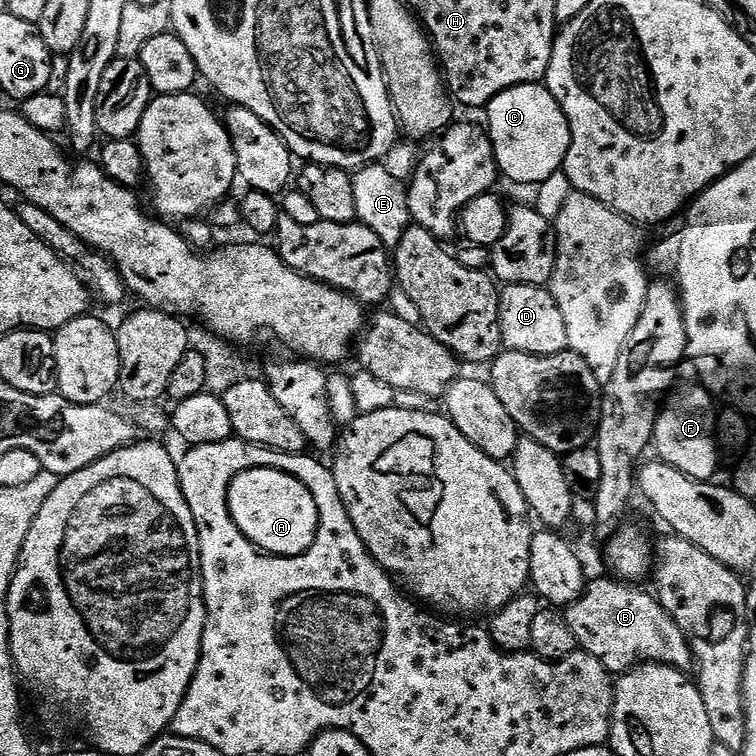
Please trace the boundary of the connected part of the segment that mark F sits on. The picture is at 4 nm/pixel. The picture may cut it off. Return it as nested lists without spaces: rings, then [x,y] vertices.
[[[682,384],[663,401],[652,435],[654,452],[656,448],[655,455],[674,466],[684,476],[708,482],[715,477],[712,475],[719,470],[720,464],[722,465],[720,445],[716,442],[718,408],[712,405],[713,393],[703,384]]]

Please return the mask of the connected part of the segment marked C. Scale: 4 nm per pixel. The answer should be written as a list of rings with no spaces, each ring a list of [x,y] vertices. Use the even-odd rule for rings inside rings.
[[[543,83],[520,84],[517,88],[498,94],[486,106],[487,112],[486,131],[488,137],[492,139],[492,145],[496,151],[496,166],[502,173],[503,179],[505,176],[506,179],[513,180],[516,184],[539,186],[542,182],[546,182],[546,178],[550,178],[550,174],[563,169],[564,159],[570,150],[572,141],[570,126],[562,106],[558,106],[554,94],[550,94],[550,90]]]

